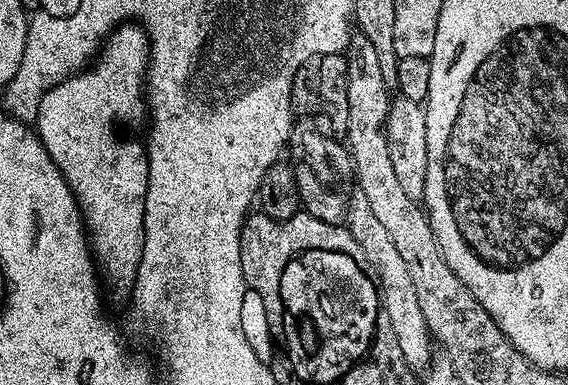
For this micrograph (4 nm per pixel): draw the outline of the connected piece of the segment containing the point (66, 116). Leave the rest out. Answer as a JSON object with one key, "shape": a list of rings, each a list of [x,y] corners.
{"shape":[[[137,23],[119,24],[105,37],[100,55],[93,63],[52,86],[52,90],[45,92],[36,104],[38,137],[76,198],[97,271],[105,287],[106,284],[110,287],[111,294],[118,300],[126,301],[131,299],[140,258],[144,254],[144,202],[148,190],[148,160],[146,145],[140,139],[140,133],[148,116],[144,81],[149,67],[150,37]]]}

